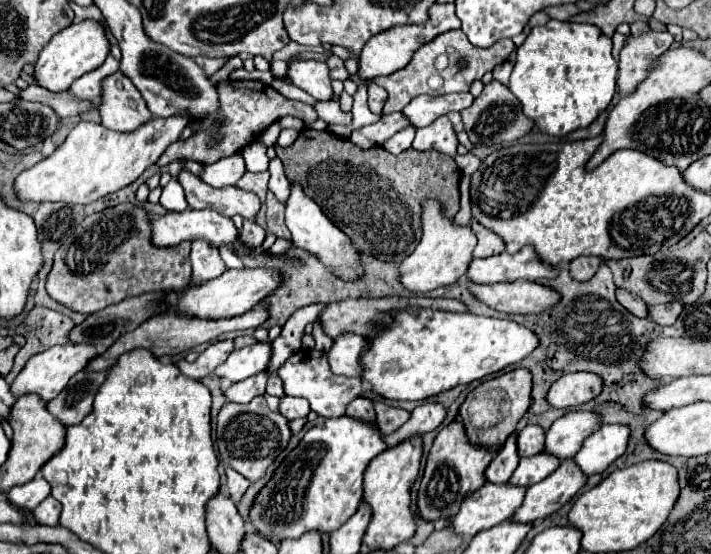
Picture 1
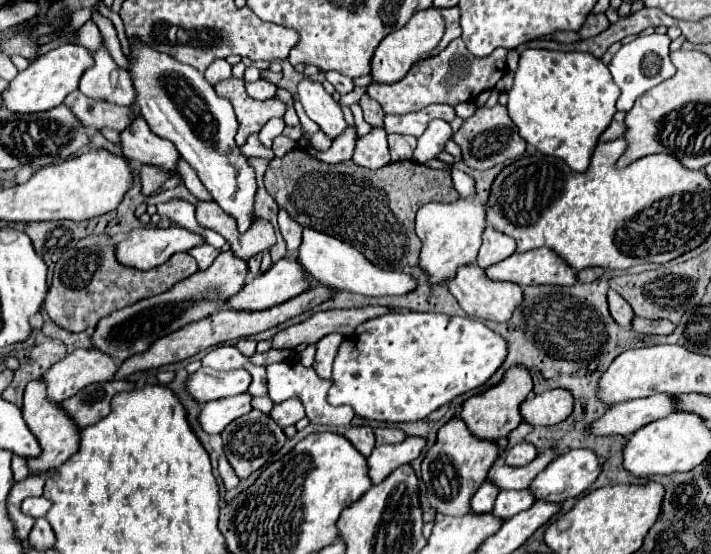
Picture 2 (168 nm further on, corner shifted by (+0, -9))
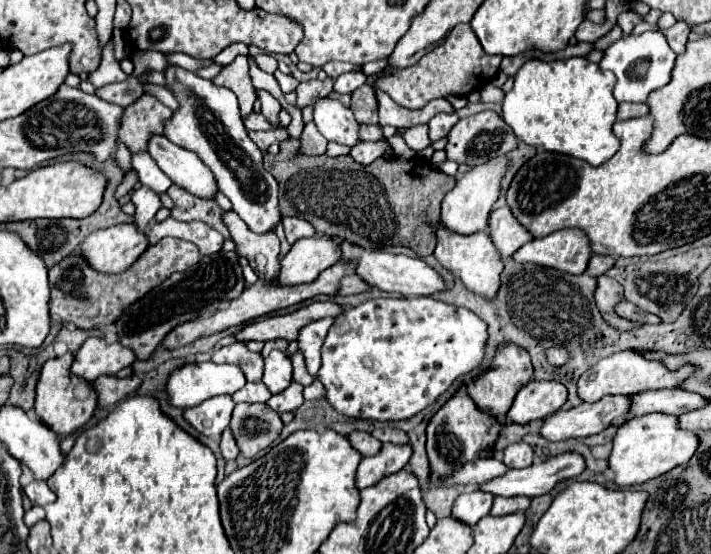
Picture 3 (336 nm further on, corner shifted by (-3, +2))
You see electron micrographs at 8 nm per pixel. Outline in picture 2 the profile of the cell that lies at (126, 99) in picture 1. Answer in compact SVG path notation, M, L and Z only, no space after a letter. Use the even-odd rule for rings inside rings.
M143 117L135 119L135 123L121 133L121 149L129 161L137 161L141 165L153 165L163 169L165 173L179 175L177 171L179 151L171 143L159 139L147 127L147 123L143 123Z

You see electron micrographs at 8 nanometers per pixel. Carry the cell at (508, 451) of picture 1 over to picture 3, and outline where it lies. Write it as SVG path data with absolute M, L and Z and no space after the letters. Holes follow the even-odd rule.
M470 492L470 494L460 494L454 502L452 508L452 516L474 526L480 518L484 518L486 514L490 514L490 506L492 506L494 496L490 496L490 492Z

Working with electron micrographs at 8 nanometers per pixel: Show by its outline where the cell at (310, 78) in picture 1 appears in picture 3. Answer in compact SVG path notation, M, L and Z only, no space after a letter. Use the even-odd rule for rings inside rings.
M318 98L312 104L314 124L326 136L326 140L340 142L346 146L358 144L358 122L354 114L336 98Z

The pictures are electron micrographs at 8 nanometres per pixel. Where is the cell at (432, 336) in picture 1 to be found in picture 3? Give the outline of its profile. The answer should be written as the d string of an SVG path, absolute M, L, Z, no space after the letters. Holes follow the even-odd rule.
M376 298L354 308L346 308L334 318L334 324L322 346L322 368L318 378L326 386L326 400L350 418L402 420L428 408L444 394L452 382L484 360L488 328L474 312L434 300L418 298Z

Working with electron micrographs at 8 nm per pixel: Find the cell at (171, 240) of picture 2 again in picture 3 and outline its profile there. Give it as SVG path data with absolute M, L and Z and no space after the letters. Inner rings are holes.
M118 224L92 232L80 244L80 252L94 270L118 274L134 264L148 246L148 232L138 230L136 224Z

